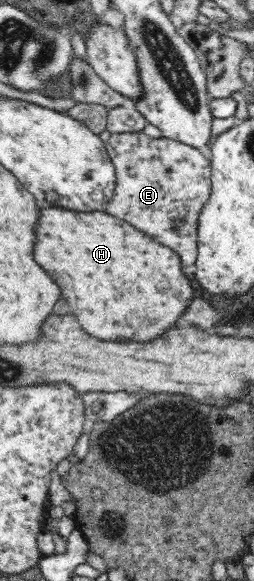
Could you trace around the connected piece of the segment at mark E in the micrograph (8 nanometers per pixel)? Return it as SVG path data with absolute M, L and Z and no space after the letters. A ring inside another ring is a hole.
M142 131L114 133L105 142L105 148L116 170L114 195L104 211L148 235L153 241L176 251L183 267L196 264L198 255L198 221L200 210L211 194L211 162L185 143L164 136L150 138Z

